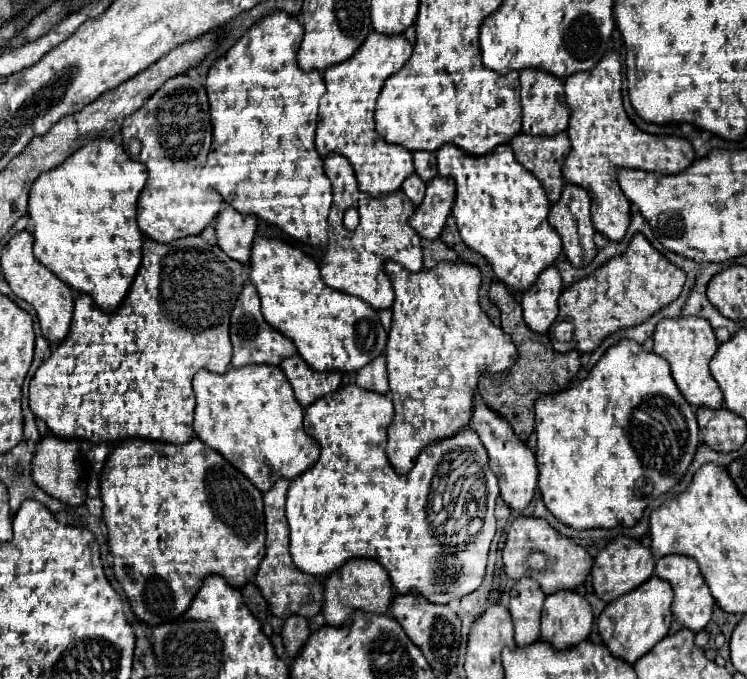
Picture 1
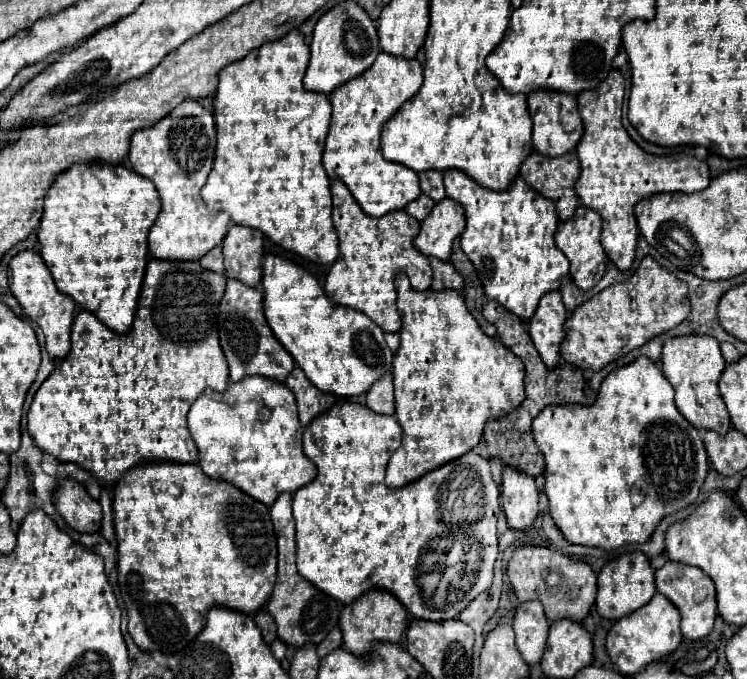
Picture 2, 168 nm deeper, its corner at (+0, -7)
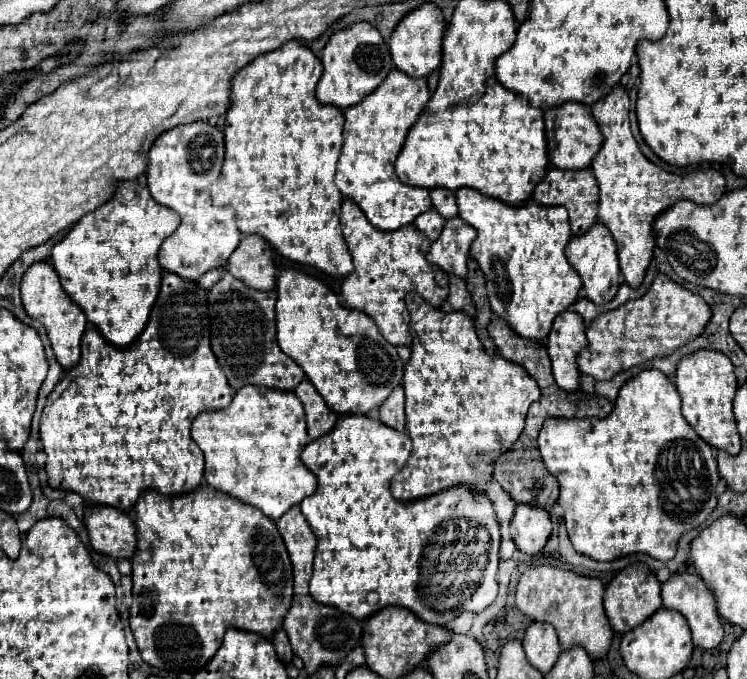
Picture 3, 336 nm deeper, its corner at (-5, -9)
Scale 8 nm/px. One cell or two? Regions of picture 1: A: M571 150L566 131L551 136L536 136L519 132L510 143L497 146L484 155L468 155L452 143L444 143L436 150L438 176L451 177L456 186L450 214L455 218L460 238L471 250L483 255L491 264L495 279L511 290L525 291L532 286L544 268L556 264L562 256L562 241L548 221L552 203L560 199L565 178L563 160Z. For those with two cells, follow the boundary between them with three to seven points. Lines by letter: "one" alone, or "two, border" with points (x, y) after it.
A: two, border (510, 143), (514, 156), (541, 184), (551, 204)

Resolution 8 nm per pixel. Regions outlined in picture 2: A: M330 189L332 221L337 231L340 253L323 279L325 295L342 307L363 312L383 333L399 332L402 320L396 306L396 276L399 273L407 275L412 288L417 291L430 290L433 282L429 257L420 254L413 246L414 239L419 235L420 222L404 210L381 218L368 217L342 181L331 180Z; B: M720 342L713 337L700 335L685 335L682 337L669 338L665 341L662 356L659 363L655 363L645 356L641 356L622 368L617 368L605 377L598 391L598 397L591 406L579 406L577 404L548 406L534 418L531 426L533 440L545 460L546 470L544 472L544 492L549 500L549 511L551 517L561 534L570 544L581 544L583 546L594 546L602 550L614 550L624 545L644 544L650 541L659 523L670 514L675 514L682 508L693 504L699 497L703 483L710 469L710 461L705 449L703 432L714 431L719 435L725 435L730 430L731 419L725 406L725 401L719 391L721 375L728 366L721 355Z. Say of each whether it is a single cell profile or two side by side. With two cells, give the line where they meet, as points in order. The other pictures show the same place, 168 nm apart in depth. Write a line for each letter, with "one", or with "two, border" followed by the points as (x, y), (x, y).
A: one
B: two, border (659, 363), (662, 374), (673, 388), (673, 402), (676, 409), (702, 432)

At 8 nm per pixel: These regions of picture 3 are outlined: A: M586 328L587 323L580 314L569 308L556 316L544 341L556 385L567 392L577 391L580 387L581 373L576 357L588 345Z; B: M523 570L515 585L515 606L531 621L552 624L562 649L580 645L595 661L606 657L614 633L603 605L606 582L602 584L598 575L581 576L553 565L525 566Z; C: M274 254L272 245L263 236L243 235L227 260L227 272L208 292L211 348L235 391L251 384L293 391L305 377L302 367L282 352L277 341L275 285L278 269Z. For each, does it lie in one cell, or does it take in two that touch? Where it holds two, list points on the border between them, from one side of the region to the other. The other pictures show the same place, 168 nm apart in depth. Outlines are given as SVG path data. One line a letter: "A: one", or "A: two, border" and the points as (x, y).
A: one
B: one
C: two, border (227, 272), (229, 271), (256, 289), (274, 289)

